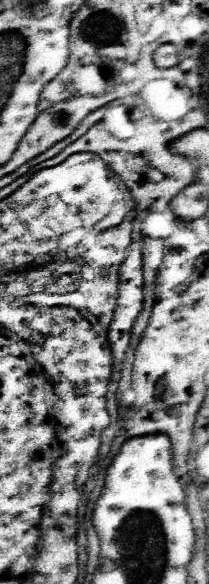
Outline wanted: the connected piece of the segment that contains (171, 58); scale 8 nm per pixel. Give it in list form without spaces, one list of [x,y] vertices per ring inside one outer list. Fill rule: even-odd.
[[[166,43],[166,45],[160,45],[154,53],[154,63],[158,67],[174,67],[178,63],[178,53],[176,53],[176,47]]]

